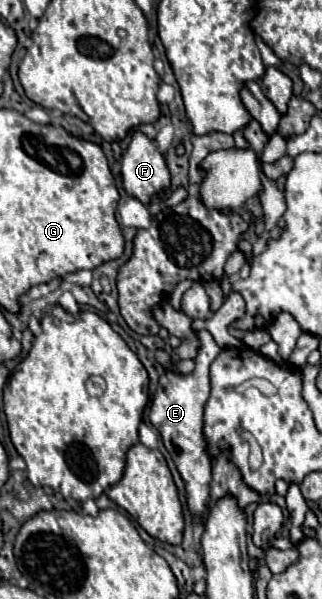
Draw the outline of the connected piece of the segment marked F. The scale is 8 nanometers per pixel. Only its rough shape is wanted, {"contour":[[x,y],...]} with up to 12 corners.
{"contour":[[141,131],[123,153],[125,191],[145,205],[171,185],[165,157]]}

